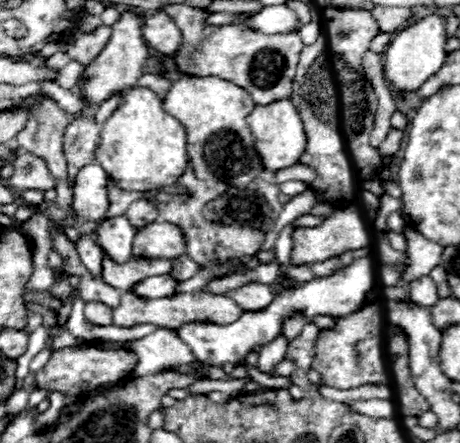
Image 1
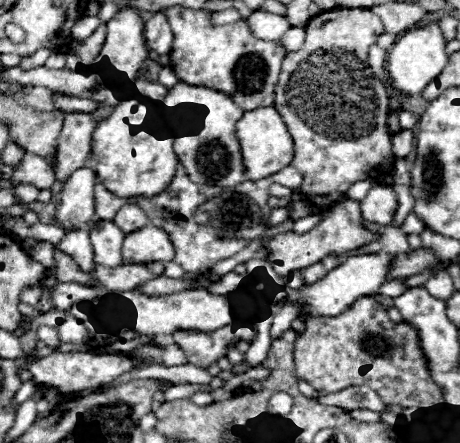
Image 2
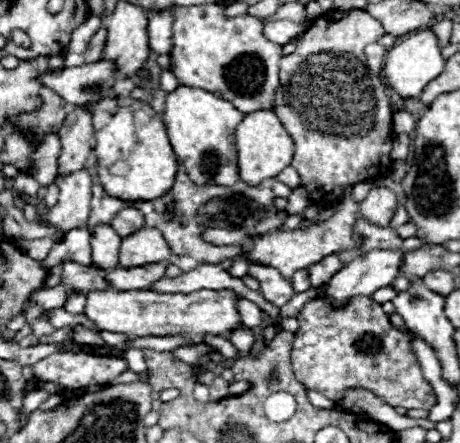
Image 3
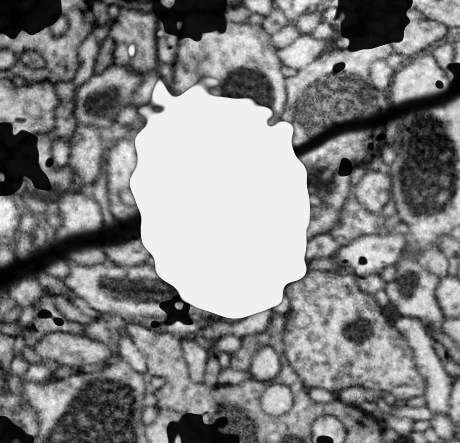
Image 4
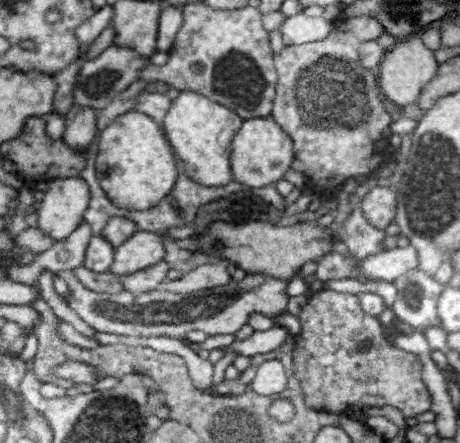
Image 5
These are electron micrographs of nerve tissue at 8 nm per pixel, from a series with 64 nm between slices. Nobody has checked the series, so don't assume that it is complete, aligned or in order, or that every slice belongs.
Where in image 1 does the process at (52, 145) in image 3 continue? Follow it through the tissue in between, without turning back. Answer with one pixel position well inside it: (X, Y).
(30, 171)

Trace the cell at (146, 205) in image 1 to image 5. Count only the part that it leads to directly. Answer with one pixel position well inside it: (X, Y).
(118, 229)

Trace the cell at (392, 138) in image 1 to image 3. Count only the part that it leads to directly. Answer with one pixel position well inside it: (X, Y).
(401, 150)

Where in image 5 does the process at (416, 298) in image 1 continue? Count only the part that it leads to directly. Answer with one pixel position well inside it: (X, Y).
(452, 191)

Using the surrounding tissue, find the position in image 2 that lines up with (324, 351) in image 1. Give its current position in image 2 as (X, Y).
(307, 356)

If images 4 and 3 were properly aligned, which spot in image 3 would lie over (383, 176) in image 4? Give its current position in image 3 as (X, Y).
(390, 192)

